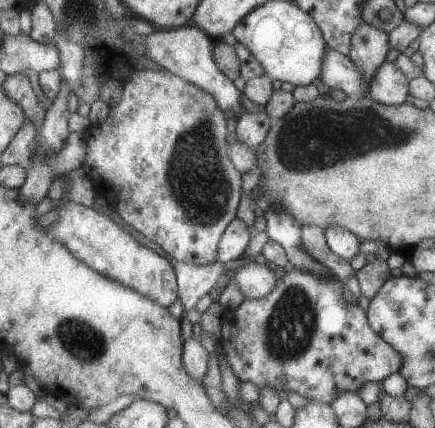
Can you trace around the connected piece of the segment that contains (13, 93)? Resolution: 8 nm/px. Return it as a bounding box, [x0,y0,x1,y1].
[2,72,46,132]

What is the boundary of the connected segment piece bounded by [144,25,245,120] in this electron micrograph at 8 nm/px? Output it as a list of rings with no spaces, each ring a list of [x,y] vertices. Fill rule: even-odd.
[[[186,25],[180,28],[158,30],[152,32],[152,34],[144,35],[144,42],[146,42],[144,50],[148,52],[146,56],[156,64],[160,64],[162,68],[169,70],[170,73],[179,76],[182,80],[202,88],[206,94],[214,96],[218,108],[225,112],[227,118],[238,120],[240,114],[245,111],[242,104],[244,94],[243,91],[236,88],[231,78],[220,72],[212,56],[213,41],[200,27]]]

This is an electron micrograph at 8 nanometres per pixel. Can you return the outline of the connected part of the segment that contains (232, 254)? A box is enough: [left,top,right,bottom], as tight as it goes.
[218,218,252,262]

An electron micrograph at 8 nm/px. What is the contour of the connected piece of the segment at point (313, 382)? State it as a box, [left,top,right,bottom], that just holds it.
[221,268,402,404]

